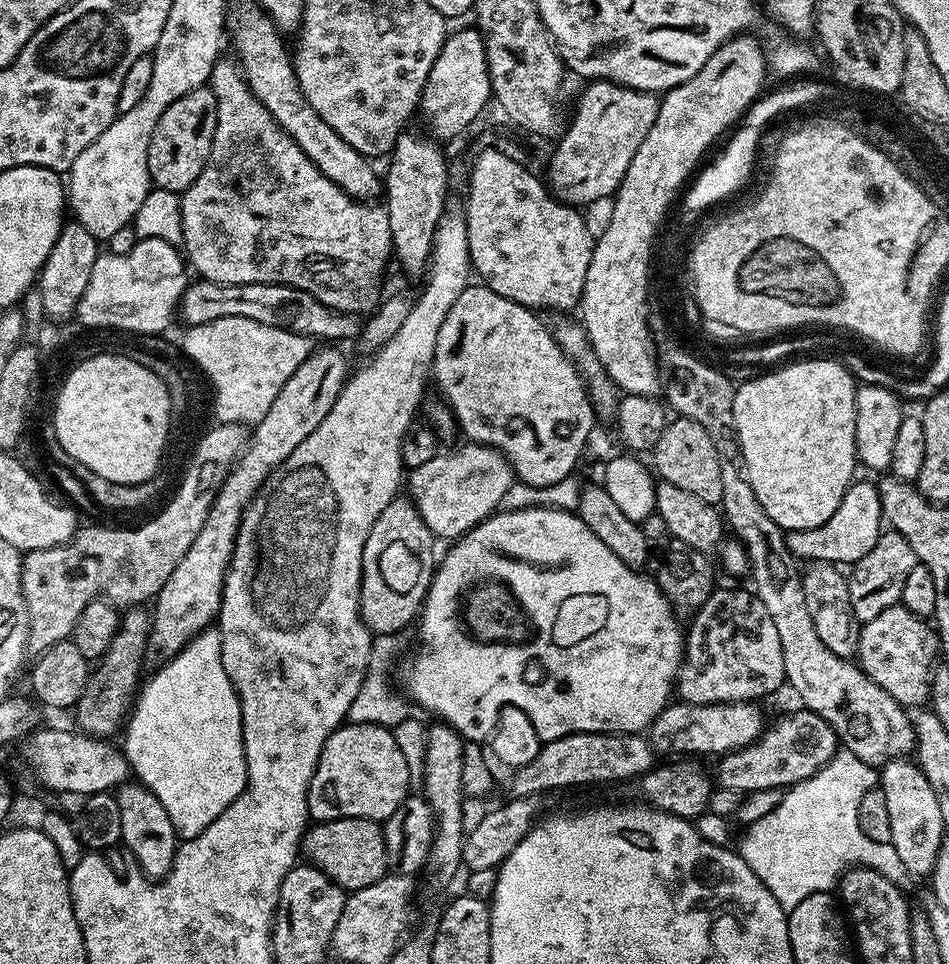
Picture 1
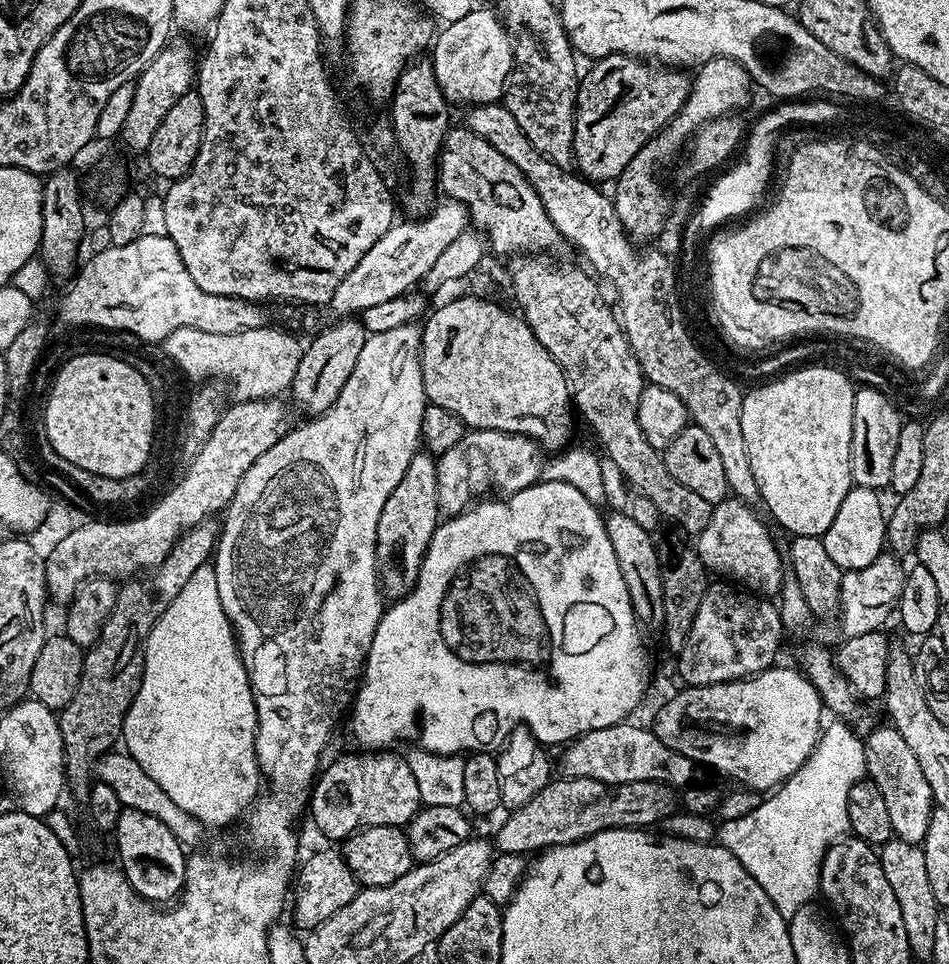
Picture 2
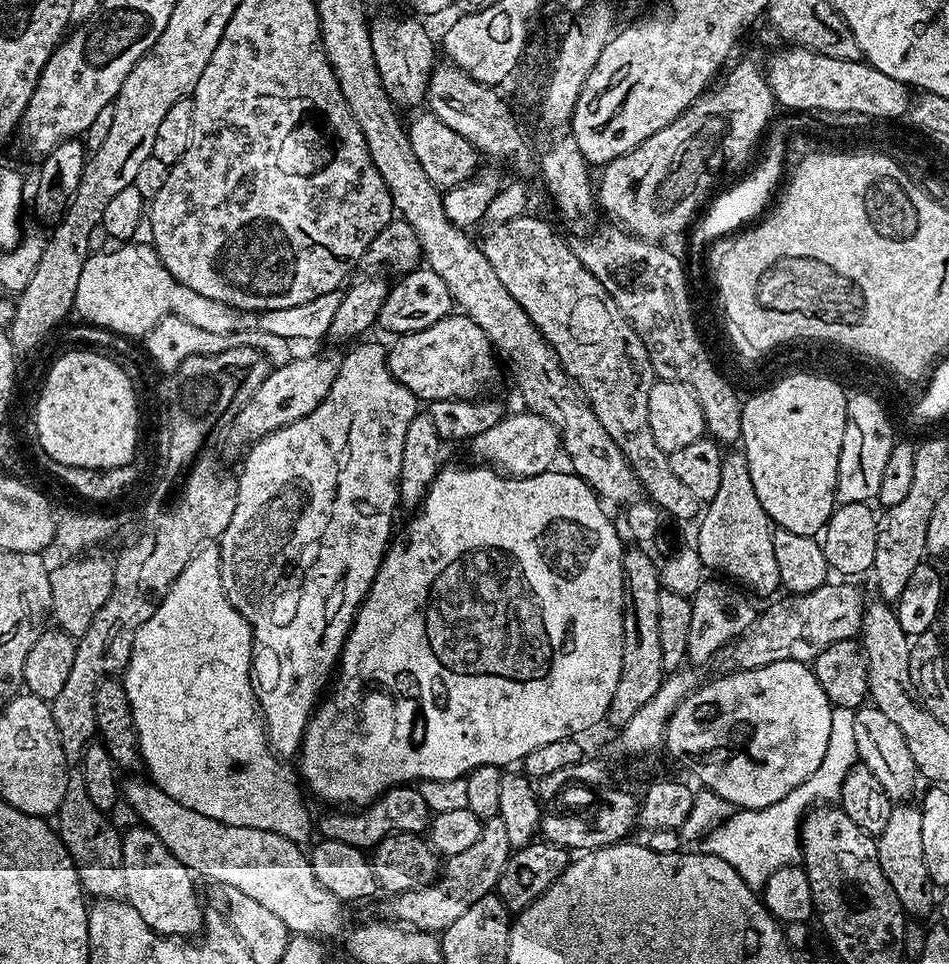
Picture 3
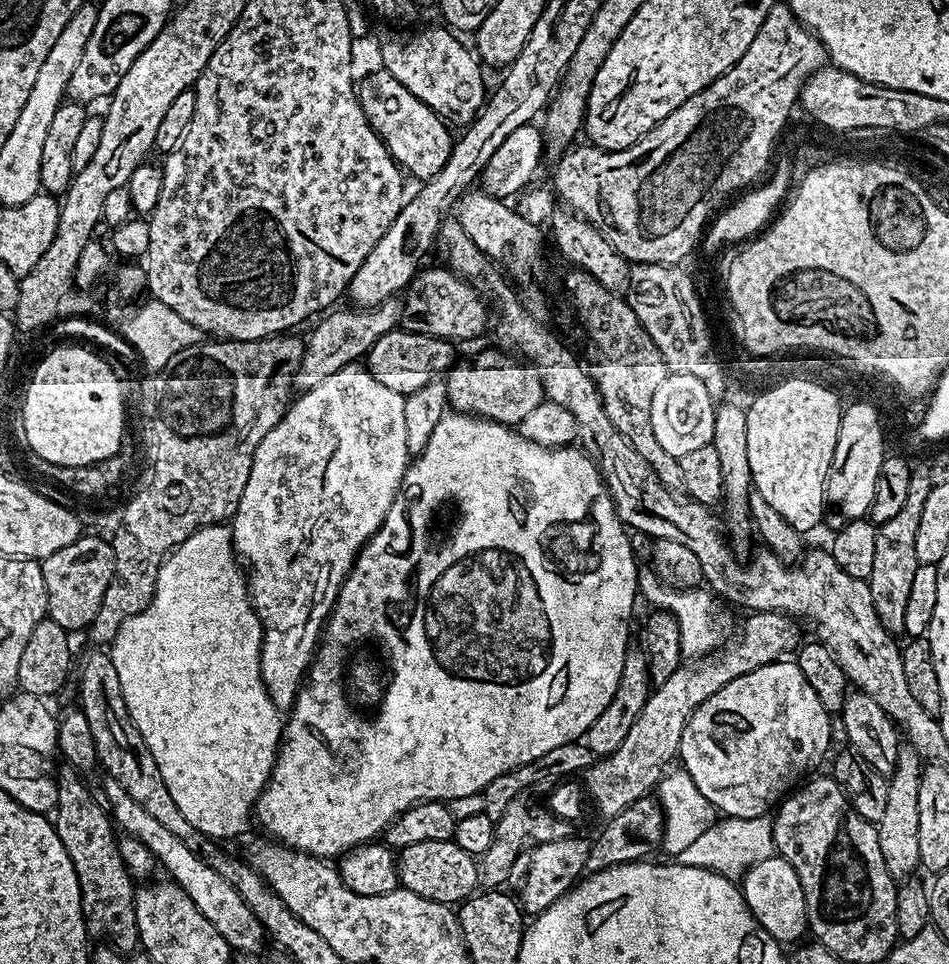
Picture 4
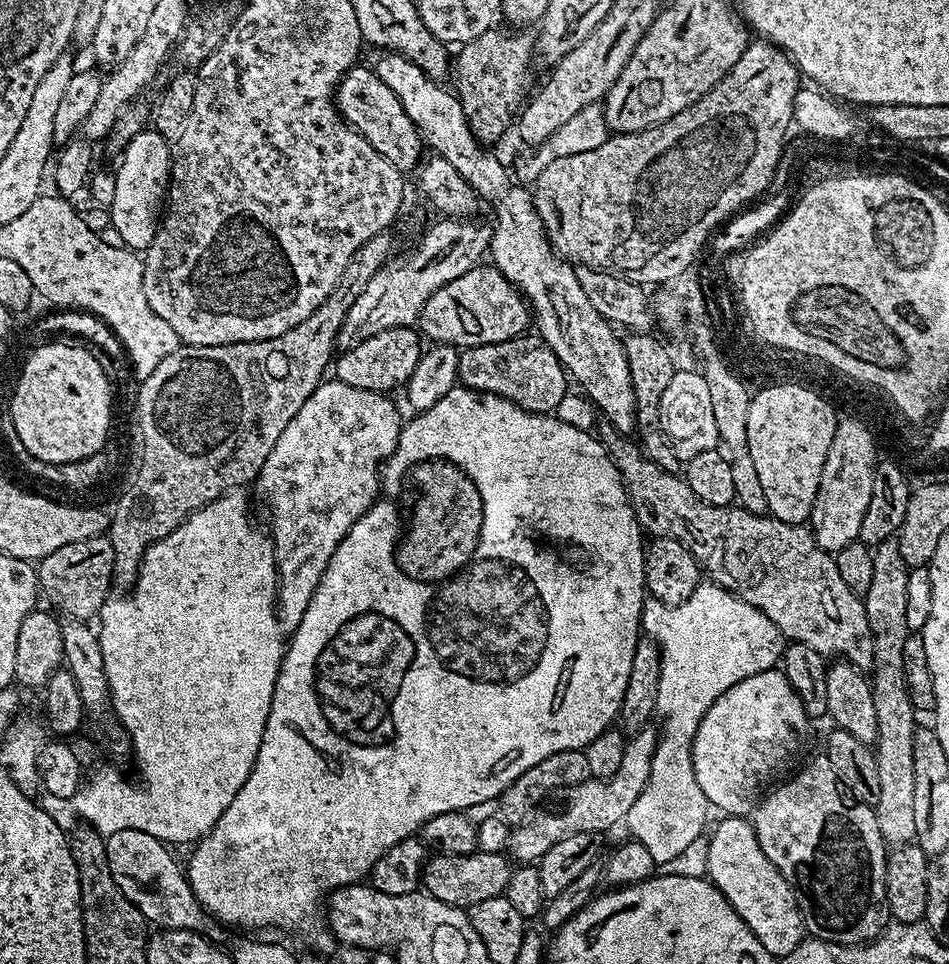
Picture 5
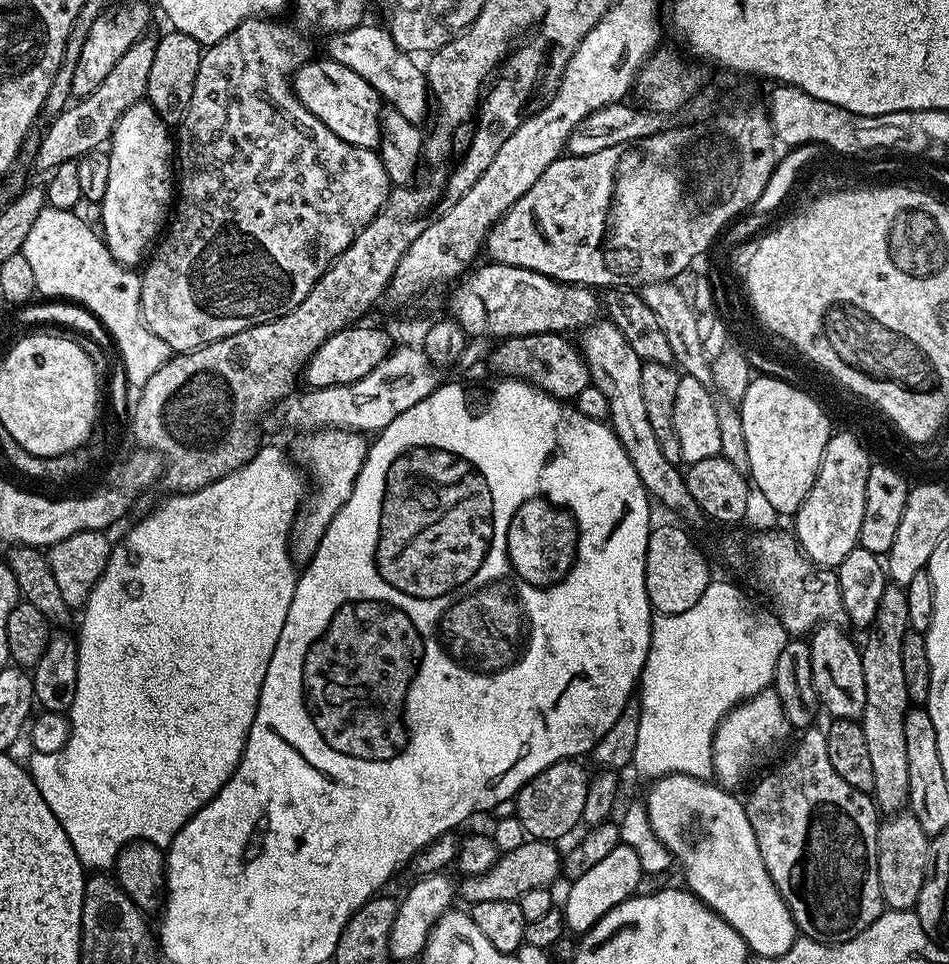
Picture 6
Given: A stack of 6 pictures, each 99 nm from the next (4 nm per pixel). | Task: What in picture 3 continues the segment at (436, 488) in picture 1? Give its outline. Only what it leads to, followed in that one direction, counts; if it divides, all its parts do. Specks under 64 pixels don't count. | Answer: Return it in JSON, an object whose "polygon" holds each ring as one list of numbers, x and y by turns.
{"polygon":[[527,410,505,415,490,430,473,436,470,441,473,461,483,462,487,467,499,470,512,478,537,476,549,471,562,452,560,432,546,418]]}

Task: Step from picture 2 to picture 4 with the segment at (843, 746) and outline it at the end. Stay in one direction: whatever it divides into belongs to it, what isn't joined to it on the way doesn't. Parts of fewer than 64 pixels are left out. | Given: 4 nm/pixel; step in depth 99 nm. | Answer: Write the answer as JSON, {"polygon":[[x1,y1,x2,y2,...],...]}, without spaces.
{"polygon":[[767,815,756,818,727,817,717,819,686,850,674,856,675,863,682,866,698,866,706,870,714,870,727,880,739,881,749,868,755,864,766,862,774,854,772,843,772,821]]}

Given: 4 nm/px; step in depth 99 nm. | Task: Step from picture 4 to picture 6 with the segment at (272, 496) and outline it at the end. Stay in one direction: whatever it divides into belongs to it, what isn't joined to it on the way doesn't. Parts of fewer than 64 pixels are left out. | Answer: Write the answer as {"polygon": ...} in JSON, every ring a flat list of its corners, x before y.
{"polygon":[[318,428,307,434,300,434,290,447,293,461,317,484,316,493,303,501,302,507,292,523,292,536,288,539,288,550,293,561,303,566,312,559,318,550,318,542,322,534,330,526,334,514,338,514,341,506,350,498,350,490,358,478,358,470,362,470,362,462,368,453,369,441,361,433,348,432,344,428]]}

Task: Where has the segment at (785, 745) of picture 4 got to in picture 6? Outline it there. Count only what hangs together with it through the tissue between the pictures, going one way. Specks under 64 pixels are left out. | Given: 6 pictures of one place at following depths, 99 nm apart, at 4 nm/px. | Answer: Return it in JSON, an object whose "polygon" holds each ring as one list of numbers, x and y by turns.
{"polygon":[[765,690,745,700,743,704,736,705,720,721,714,734,712,771,715,779,729,790,736,790,743,780,751,781,781,755,780,747,787,742,788,732,790,725,775,690]]}

